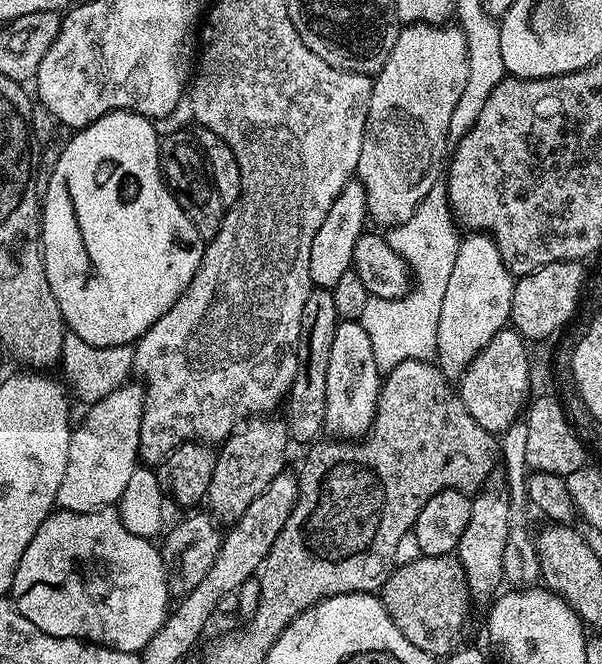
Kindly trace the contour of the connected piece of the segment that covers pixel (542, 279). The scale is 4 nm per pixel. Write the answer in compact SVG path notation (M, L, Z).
M578 260L550 262L546 267L516 280L510 324L525 341L544 340L571 322L576 308L578 312L581 307L582 293L586 288L584 266Z

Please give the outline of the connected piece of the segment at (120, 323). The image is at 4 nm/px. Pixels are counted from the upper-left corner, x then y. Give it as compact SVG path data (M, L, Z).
M107 112L93 124L73 131L68 145L60 148L58 166L54 166L48 187L42 192L42 219L40 221L40 242L44 250L44 269L50 282L50 290L54 290L54 298L58 298L58 310L62 310L62 318L67 331L78 334L84 342L94 347L135 345L140 337L178 302L180 295L188 289L194 274L200 265L204 253L195 220L191 220L178 206L174 194L164 182L164 173L160 171L160 142L161 137L155 132L155 123L149 117L139 116L137 112Z

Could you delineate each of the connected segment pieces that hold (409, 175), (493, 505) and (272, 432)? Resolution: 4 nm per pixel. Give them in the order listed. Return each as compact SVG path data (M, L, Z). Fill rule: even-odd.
M455 23L410 24L401 27L394 50L390 50L390 58L386 58L386 66L382 66L372 81L372 97L355 179L366 190L369 217L384 224L385 229L406 222L406 218L418 210L418 202L430 194L435 184L441 183L450 152L450 118L465 89L469 73L467 62L467 40Z
M480 490L472 496L470 522L466 522L466 530L462 530L462 538L458 542L455 555L460 561L464 577L468 583L468 593L473 601L491 601L497 595L499 584L505 583L503 574L503 554L507 540L507 508L509 497L500 492Z
M252 418L240 425L227 440L219 445L216 452L216 461L214 462L214 478L210 478L210 490L206 497L206 508L209 513L221 525L231 526L246 514L246 509L250 507L250 502L278 478L280 472L285 471L288 460L288 448L290 441L288 438L288 428L285 426L283 419L280 418Z

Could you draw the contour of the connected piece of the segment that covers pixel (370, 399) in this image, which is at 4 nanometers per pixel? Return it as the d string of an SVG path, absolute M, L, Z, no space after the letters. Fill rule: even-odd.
M340 320L334 330L334 342L330 345L330 367L326 369L326 422L325 429L333 437L354 440L372 429L376 417L376 407L380 397L382 369L374 362L374 350L370 347L370 337L359 320Z

